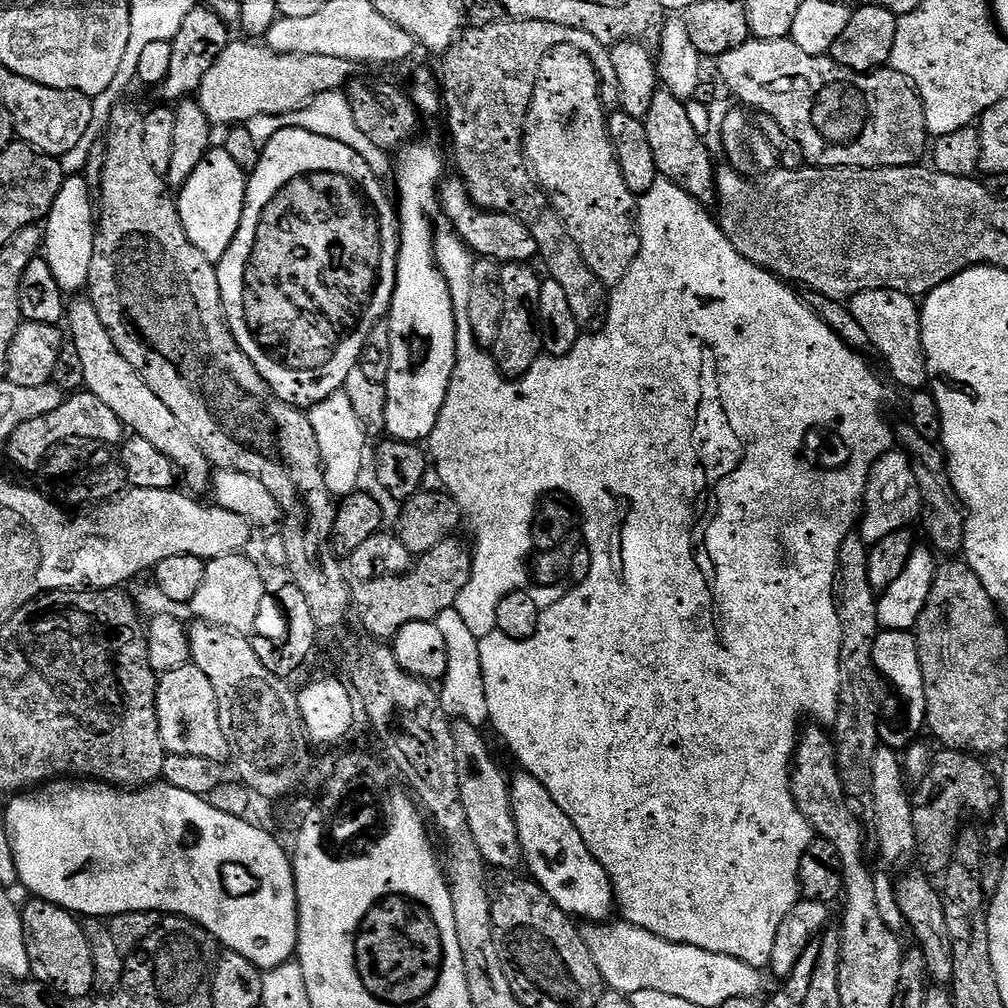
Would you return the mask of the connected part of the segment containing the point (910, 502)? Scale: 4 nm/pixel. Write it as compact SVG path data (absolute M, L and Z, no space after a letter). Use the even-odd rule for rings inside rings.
M893 450L880 456L868 476L868 487L864 489L862 519L858 524L858 535L871 546L882 542L886 534L912 526L922 516L922 501L918 478L912 469L912 461L903 451Z

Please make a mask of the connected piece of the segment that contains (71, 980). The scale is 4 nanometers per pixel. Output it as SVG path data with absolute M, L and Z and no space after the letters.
M39 898L29 899L28 905L23 905L22 911L20 913L22 920L22 930L25 931L25 942L26 942L26 951L29 954L30 958L30 970L31 970L31 979L38 981L40 984L46 985L46 987L52 989L57 996L69 996L70 998L82 998L83 996L93 995L94 992L94 958L90 954L90 942L86 938L84 933L83 923L73 913L67 912L64 908L58 907L56 904L48 904L46 901Z

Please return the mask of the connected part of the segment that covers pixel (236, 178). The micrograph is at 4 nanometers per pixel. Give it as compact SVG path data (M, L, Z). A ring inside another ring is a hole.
M213 147L198 162L198 170L190 174L184 187L178 192L178 207L182 226L194 246L206 254L213 262L220 261L230 250L230 242L234 242L234 234L242 222L242 210L248 181L246 174L238 170L238 165L232 161L230 154L224 152L223 147Z

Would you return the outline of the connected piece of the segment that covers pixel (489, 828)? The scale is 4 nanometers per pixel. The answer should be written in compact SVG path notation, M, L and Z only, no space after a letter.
M465 720L452 724L454 738L454 762L458 762L458 794L462 794L462 806L466 809L466 822L470 822L470 834L474 834L474 846L482 850L482 858L489 869L520 868L524 855L518 842L518 830L514 826L512 803L508 797L510 780L500 773L492 758L492 752L484 741L485 733L470 726Z

